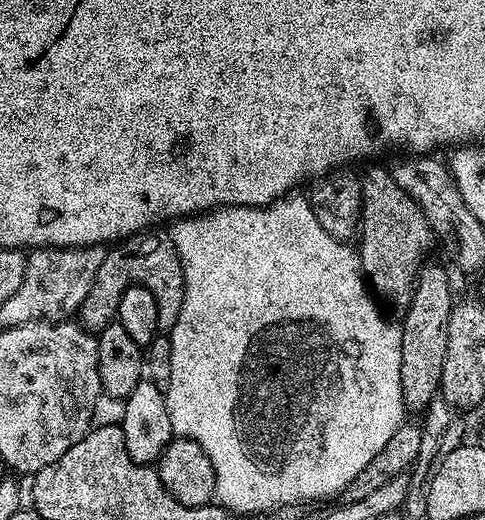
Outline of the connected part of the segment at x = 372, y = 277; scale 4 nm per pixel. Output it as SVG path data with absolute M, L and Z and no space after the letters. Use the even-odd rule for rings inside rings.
M387 168L372 169L362 177L360 212L360 268L371 288L377 294L380 292L397 311L403 311L412 301L416 276L426 261L424 252L434 245L432 229L422 215L420 205L394 183Z

